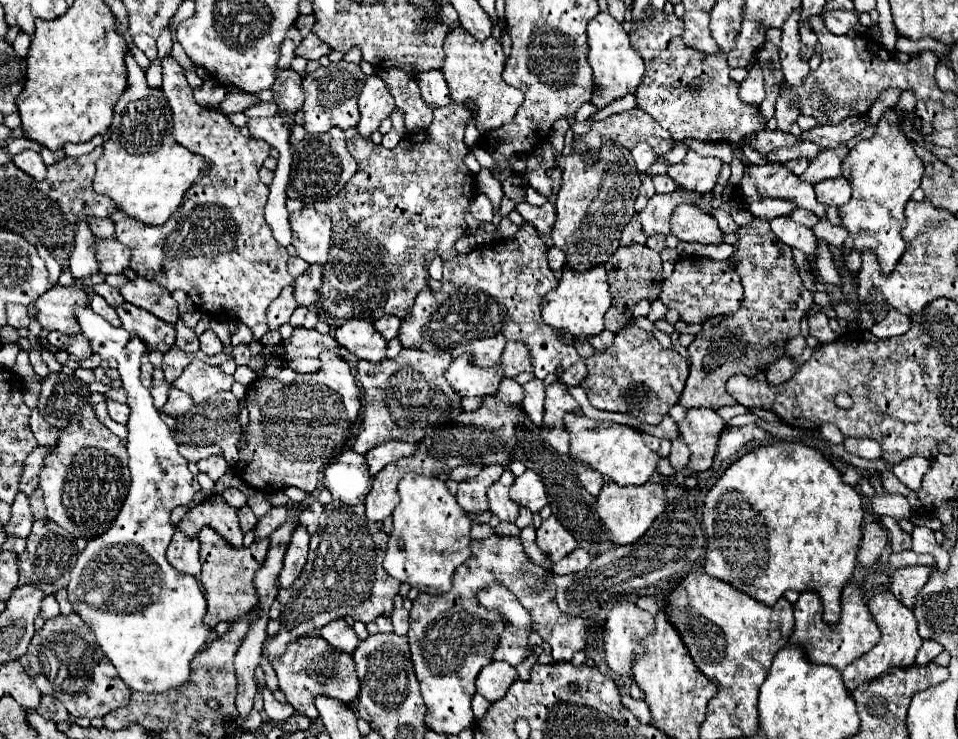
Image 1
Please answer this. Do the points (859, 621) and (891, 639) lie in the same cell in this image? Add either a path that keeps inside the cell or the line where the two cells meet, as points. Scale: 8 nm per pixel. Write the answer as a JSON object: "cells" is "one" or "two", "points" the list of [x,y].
{"cells":"two","points":[[852,663],[860,658],[862,654],[874,648],[881,638],[878,625],[874,624],[872,620],[870,609],[867,605],[867,598]]}

